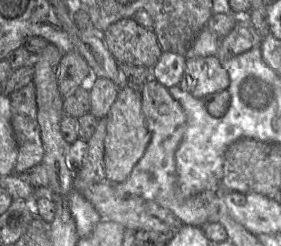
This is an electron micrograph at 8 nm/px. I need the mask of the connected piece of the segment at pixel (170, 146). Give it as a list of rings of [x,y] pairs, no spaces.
[[[150,79],[140,89],[140,94],[142,112],[151,139],[144,155],[135,165],[128,179],[123,183],[118,183],[117,186],[120,186],[129,195],[154,201],[161,207],[170,210],[184,225],[203,227],[208,223],[203,199],[200,199],[198,195],[180,197],[178,189],[175,153],[186,130],[186,114],[168,89],[155,79]]]

